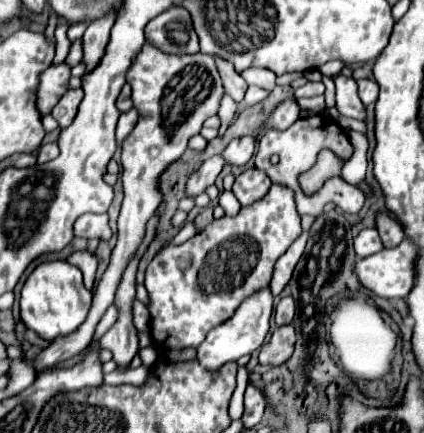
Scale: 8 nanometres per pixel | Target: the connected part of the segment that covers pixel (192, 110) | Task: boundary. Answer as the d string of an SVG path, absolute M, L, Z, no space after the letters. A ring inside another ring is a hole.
M145 43L137 59L133 61L131 69L127 71L127 83L133 87L133 105L139 111L139 121L135 129L125 137L123 151L121 151L121 165L123 165L123 189L125 199L121 205L119 215L119 231L117 231L117 245L111 253L111 261L107 271L103 273L97 291L93 295L93 305L87 317L87 323L83 323L75 333L67 337L55 339L49 347L45 347L33 361L35 373L41 373L49 367L55 367L61 361L67 361L81 353L95 333L95 327L99 319L103 317L103 311L113 305L115 289L119 285L121 273L131 261L137 245L143 239L145 223L153 215L153 211L159 207L161 197L159 195L159 175L179 159L185 149L187 141L197 135L205 123L205 119L213 117L219 109L221 97L225 95L223 83L215 65L215 59L205 53L195 55L167 55L155 49L153 45ZM173 81L173 85L169 85Z

